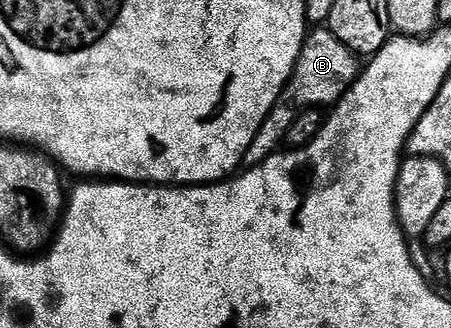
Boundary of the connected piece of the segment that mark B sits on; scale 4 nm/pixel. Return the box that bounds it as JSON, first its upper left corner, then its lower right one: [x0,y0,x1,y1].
[243,28,362,168]

